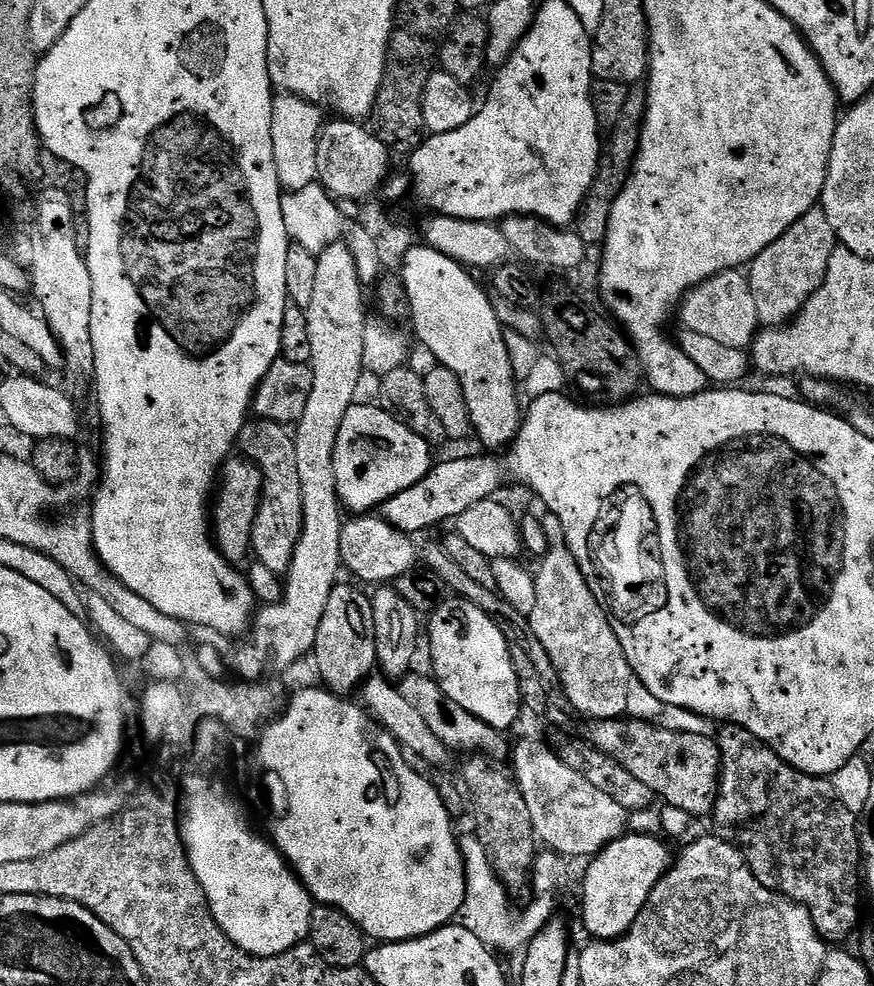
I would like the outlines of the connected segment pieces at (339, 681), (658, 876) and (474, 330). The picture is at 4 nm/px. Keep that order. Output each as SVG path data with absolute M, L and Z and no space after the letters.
M337 583L336 589L330 594L330 602L326 602L326 610L322 614L322 622L318 622L318 638L314 649L316 668L320 671L323 687L336 696L351 697L351 692L359 693L363 689L365 680L377 671L376 639L374 638L374 610L371 595L363 587L355 583Z
M625 834L591 857L588 869L584 872L584 893L580 896L580 916L584 919L584 928L593 941L619 940L634 926L634 918L642 914L642 906L650 898L654 886L664 877L674 863L673 853L668 853L665 841L656 836L631 836Z
M427 246L410 249L402 265L412 311L410 324L416 327L417 338L432 351L439 367L449 368L458 378L466 419L474 436L476 432L488 447L485 449L504 450L520 432L521 393L504 341L506 329L496 316L496 304L471 274L454 258L446 258L446 254Z

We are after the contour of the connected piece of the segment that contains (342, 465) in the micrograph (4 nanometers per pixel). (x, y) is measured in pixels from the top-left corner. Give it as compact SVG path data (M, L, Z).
M353 403L342 418L334 454L334 478L343 507L352 514L368 514L379 509L394 494L410 490L433 468L433 445L410 430L391 411L375 403Z

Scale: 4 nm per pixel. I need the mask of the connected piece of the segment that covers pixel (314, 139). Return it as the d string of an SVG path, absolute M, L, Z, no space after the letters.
M280 94L272 102L272 137L274 138L274 164L278 166L278 178L281 189L285 193L302 190L306 186L317 183L318 180L318 138L320 129L326 123L321 105L304 100L301 96Z

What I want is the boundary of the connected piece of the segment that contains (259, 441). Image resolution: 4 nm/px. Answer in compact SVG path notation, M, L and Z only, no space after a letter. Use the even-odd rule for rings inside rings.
M257 419L244 425L238 444L241 449L244 447L243 455L256 463L260 467L260 473L264 475L264 494L260 497L260 509L256 512L252 552L255 559L270 570L277 574L287 573L292 565L292 555L300 532L304 528L302 482L298 476L293 433L285 425L276 424L272 420Z

